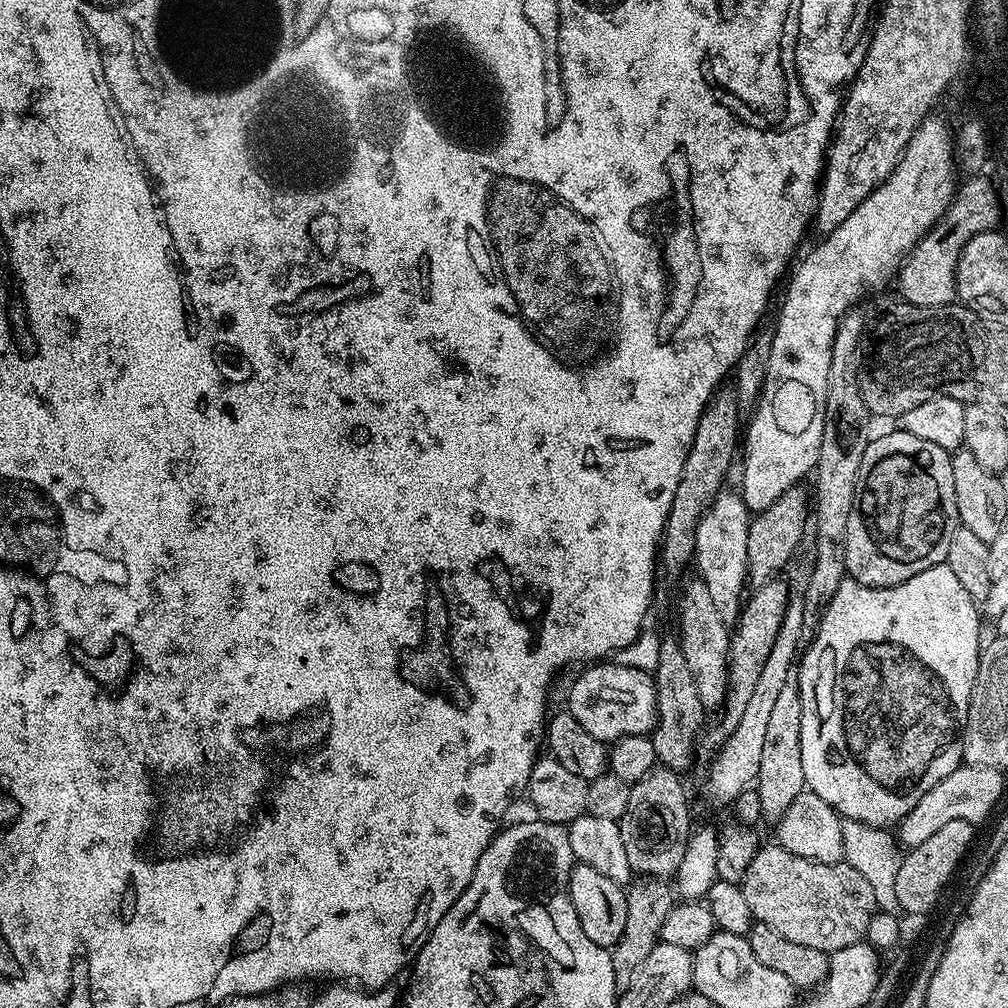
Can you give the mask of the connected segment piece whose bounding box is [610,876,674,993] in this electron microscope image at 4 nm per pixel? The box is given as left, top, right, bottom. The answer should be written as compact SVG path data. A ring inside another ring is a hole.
M640 876L627 885L626 927L622 930L622 938L618 938L618 942L610 949L617 993L628 989L636 969L650 954L650 950L654 950L654 946L660 943L662 922L666 922L666 916L674 906L673 889L664 884L667 883L655 876Z

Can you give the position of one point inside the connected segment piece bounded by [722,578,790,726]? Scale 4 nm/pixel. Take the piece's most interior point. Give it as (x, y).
(751, 642)

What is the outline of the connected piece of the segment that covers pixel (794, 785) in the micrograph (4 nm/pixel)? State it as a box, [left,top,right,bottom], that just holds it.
[754,683,804,818]

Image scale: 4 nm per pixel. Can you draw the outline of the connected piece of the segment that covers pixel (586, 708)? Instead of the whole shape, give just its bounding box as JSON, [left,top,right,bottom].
[566,666,656,742]

